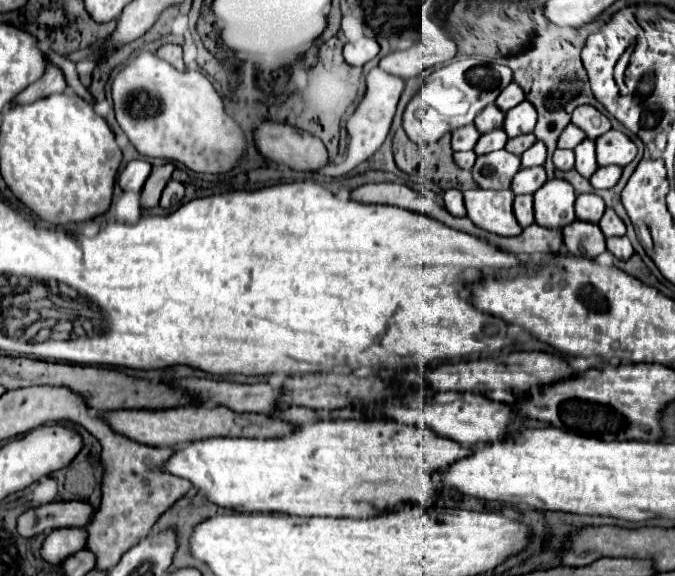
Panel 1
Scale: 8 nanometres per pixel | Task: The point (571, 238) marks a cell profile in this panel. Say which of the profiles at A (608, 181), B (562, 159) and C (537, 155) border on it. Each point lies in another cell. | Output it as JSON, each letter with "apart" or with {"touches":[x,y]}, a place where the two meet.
{"A":"apart","B":"apart","C":"apart"}

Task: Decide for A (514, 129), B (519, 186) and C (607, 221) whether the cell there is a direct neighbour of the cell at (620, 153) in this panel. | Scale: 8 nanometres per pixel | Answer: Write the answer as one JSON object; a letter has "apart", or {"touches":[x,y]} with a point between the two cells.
{"A":"apart","B":"apart","C":"apart"}

